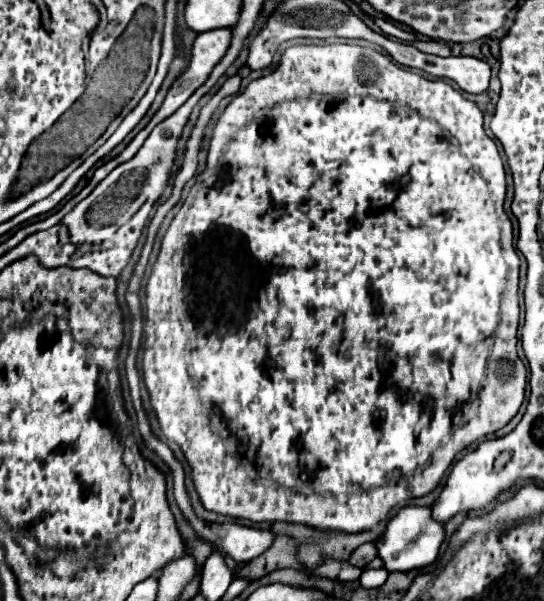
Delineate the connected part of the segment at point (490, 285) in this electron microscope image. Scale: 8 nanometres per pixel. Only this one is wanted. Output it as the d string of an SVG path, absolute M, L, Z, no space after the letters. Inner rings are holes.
M322 43L322 45L294 45L288 47L278 63L278 67L254 79L246 91L226 107L219 118L210 137L208 145L208 163L206 169L196 177L196 185L190 189L190 193L184 199L184 205L172 219L166 235L162 237L158 259L150 271L150 277L146 279L144 285L144 353L140 361L140 373L150 397L150 405L154 409L154 415L158 417L162 433L180 447L184 453L190 469L192 469L192 481L196 487L196 493L202 501L202 505L208 511L236 517L236 519L248 519L248 521L286 521L286 523L300 523L308 525L312 529L322 529L322 531L344 531L344 533L358 533L374 527L378 521L386 519L386 513L402 507L406 501L422 497L430 493L438 481L442 479L444 471L450 467L454 457L472 445L474 441L496 433L502 429L520 409L524 401L524 389L526 389L526 369L524 363L520 361L516 353L516 331L518 331L518 317L520 317L520 307L518 307L518 287L520 287L520 259L514 251L514 241L512 241L512 221L504 211L504 199L506 199L506 179L504 179L504 165L498 155L498 149L494 141L486 135L484 123L482 123L482 111L478 105L466 97L462 97L460 91L456 91L452 85L440 81L440 79L426 79L418 73L412 73L408 69L402 69L396 65L392 59L386 55L378 53L374 47L360 47L360 45L350 45L350 43ZM308 93L346 93L346 95L310 95L308 99L294 99L300 95ZM510 287L510 301L504 305L504 297Z

